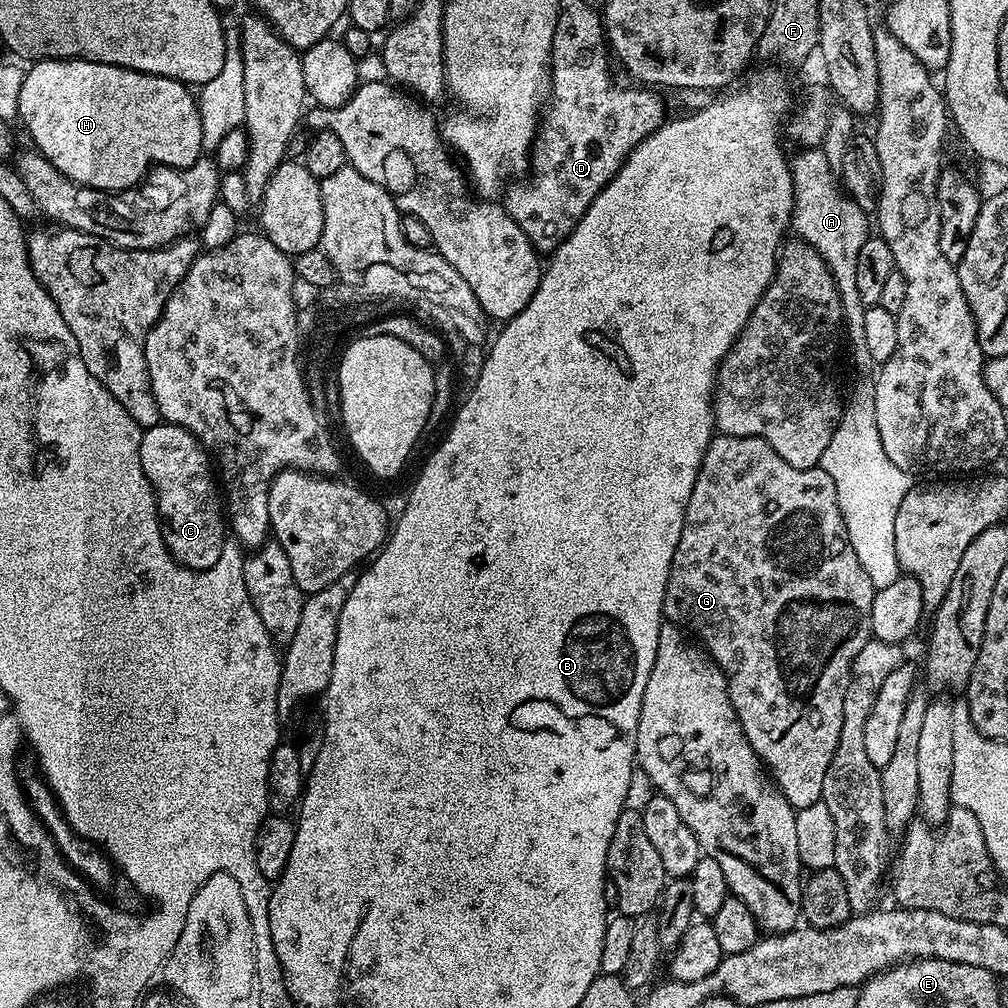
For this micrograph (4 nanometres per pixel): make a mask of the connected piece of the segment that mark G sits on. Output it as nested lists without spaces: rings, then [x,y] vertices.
[[[713,435],[710,446],[702,458],[694,490],[690,490],[690,502],[686,506],[686,518],[682,526],[682,538],[674,550],[672,569],[668,575],[668,585],[664,591],[663,619],[670,624],[683,628],[702,645],[705,652],[716,661],[728,679],[730,702],[742,722],[742,730],[750,746],[758,754],[764,767],[768,769],[780,793],[799,810],[814,806],[821,801],[822,778],[834,758],[838,746],[838,734],[842,734],[842,702],[846,699],[846,690],[852,683],[852,663],[858,658],[858,650],[866,646],[872,635],[872,603],[876,597],[876,587],[870,582],[866,570],[850,546],[846,534],[846,522],[838,506],[838,494],[834,490],[834,478],[823,472],[820,467],[795,468],[783,460],[761,436],[725,436]]]

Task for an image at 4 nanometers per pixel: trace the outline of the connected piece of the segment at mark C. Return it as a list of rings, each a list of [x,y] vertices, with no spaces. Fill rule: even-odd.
[[[161,422],[143,429],[140,434],[140,457],[142,470],[156,493],[156,515],[160,517],[160,529],[170,554],[179,564],[196,572],[205,572],[214,567],[226,543],[226,512],[222,507],[222,496],[214,479],[214,464],[209,453],[190,430],[177,424]]]

